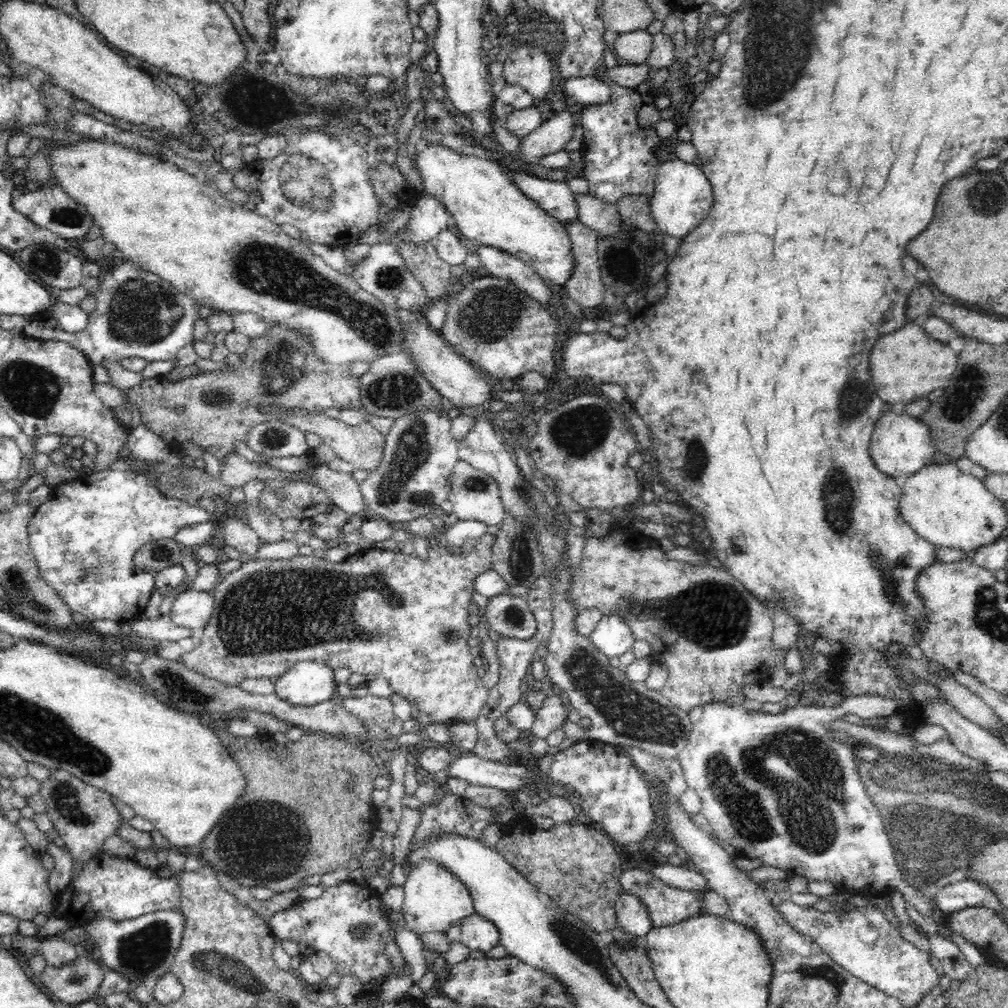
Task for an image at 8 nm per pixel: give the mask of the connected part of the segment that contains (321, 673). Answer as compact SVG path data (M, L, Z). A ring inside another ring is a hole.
M318 659L293 663L274 684L276 696L294 706L314 706L336 694L334 669Z

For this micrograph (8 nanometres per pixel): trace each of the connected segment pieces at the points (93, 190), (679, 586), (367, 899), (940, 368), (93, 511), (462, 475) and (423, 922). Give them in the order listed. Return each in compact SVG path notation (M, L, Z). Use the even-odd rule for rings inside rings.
M94 139L81 140L73 144L57 143L49 152L49 165L51 180L62 183L67 194L70 194L76 202L83 203L87 210L94 215L95 232L98 232L104 240L114 244L124 257L131 259L142 270L157 274L162 280L176 287L182 294L196 299L201 306L210 309L218 308L218 312L230 312L232 315L247 312L256 313L258 317L263 318L264 322L270 324L270 327L277 326L292 333L306 335L306 339L310 341L310 347L314 351L314 358L317 358L317 361L325 362L326 365L350 366L356 362L371 363L380 352L384 352L386 344L404 342L406 330L404 324L396 316L395 307L388 309L383 302L380 302L380 299L364 290L350 275L341 274L340 271L332 269L322 257L314 254L300 239L294 239L284 233L279 223L272 222L271 219L260 213L256 215L254 211L244 208L243 205L228 200L218 190L206 184L199 175L194 176L186 173L168 160L158 160L158 157L148 156L133 149Z
M612 530L602 537L588 537L580 566L569 584L568 603L575 610L595 608L603 616L621 616L632 631L634 640L646 640L653 654L661 654L660 663L668 668L668 678L661 693L680 710L728 701L742 688L768 682L770 668L784 664L787 652L774 647L772 612L723 568L712 565L691 565L670 560L666 552L656 548L636 548L624 530Z
M349 879L337 886L326 887L320 898L299 900L294 906L271 916L267 923L278 942L294 940L301 956L326 952L332 957L334 970L341 977L354 974L363 983L374 981L382 985L390 975L391 964L386 955L389 938L387 912L382 908L381 894L372 887ZM362 923L370 932L366 939L358 941L349 928Z
M920 321L906 322L892 334L880 338L872 350L872 382L876 386L876 394L886 404L909 403L918 398L930 395L939 389L946 389L951 376L959 365L959 354L948 344L932 339L920 325Z
M102 470L94 471L85 475L80 475L80 478L73 478L65 483L53 486L49 497L46 502L41 504L36 511L36 514L32 517L32 520L28 525L29 532L29 548L32 551L36 564L40 569L40 576L42 580L46 581L54 590L57 590L60 596L63 598L63 602L72 610L78 614L84 616L86 622L92 620L114 620L114 622L123 622L127 620L133 620L146 613L145 609L148 605L149 598L152 596L152 592L155 590L155 573L151 571L138 570L136 563L133 560L133 555L136 554L136 550L140 546L144 546L144 543L152 540L160 540L163 538L174 539L176 532L184 526L190 526L192 524L199 525L206 521L215 521L215 517L211 512L200 508L196 504L187 502L186 499L175 498L170 495L164 495L159 490L158 481L152 479L151 476L142 475L135 471L120 472L120 470Z
M462 460L456 462L454 471L449 475L448 488L447 499L453 504L451 520L479 520L485 522L487 526L496 526L501 524L501 520L507 513L502 505L498 482L492 479L490 474L473 468L468 462Z
M431 857L422 858L413 870L408 872L404 887L404 900L399 916L408 930L416 935L426 932L445 933L451 926L456 926L460 919L472 916L475 913L471 891L464 886L463 880L455 872L441 866Z

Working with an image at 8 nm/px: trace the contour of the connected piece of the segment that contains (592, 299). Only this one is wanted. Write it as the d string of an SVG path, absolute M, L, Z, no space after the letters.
M578 220L564 225L574 255L574 268L564 287L581 309L598 306L605 293L597 259L598 233Z

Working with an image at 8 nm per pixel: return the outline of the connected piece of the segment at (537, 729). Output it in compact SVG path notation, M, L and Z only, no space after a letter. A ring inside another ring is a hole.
M554 691L546 697L544 704L535 714L535 721L530 728L531 736L545 740L551 732L554 732L563 724L570 709L566 709L566 697L561 691Z

